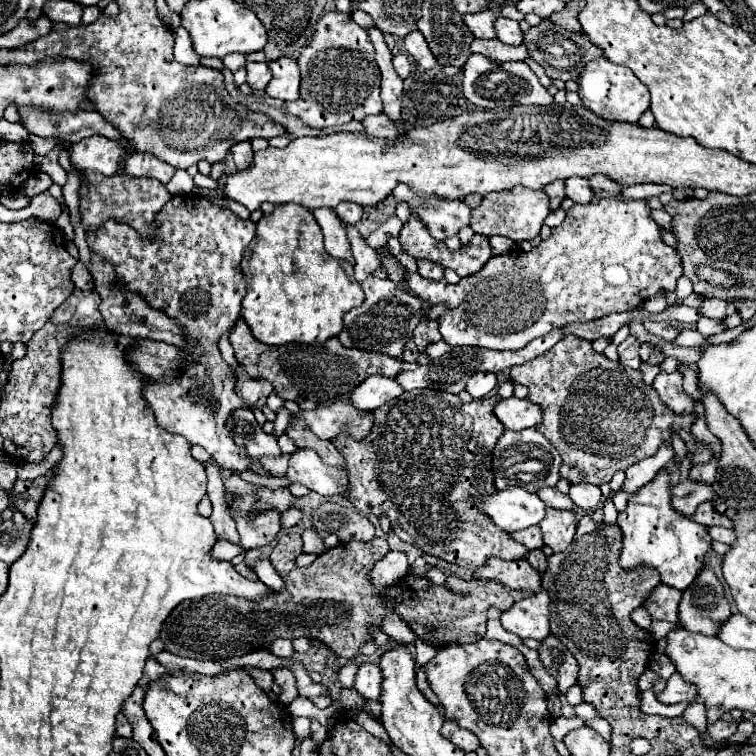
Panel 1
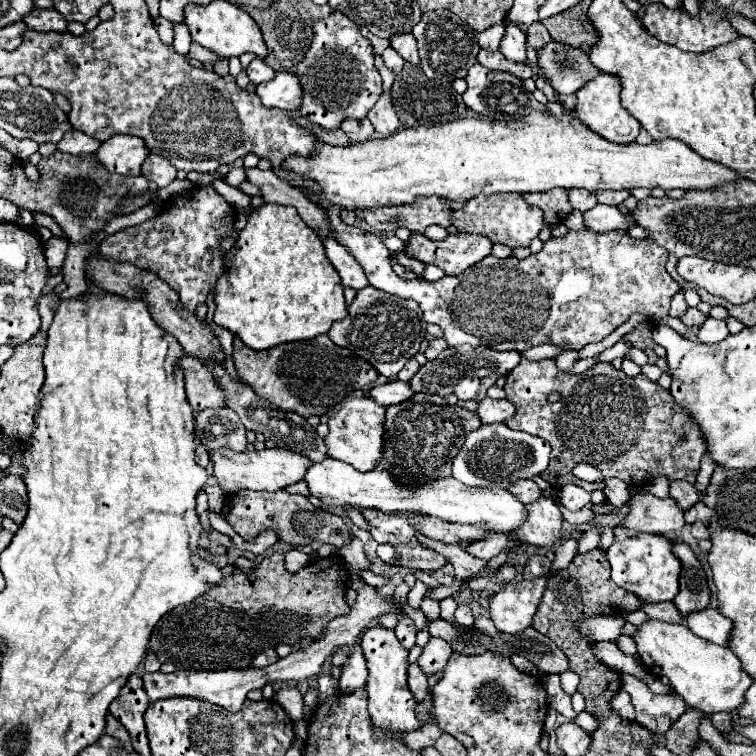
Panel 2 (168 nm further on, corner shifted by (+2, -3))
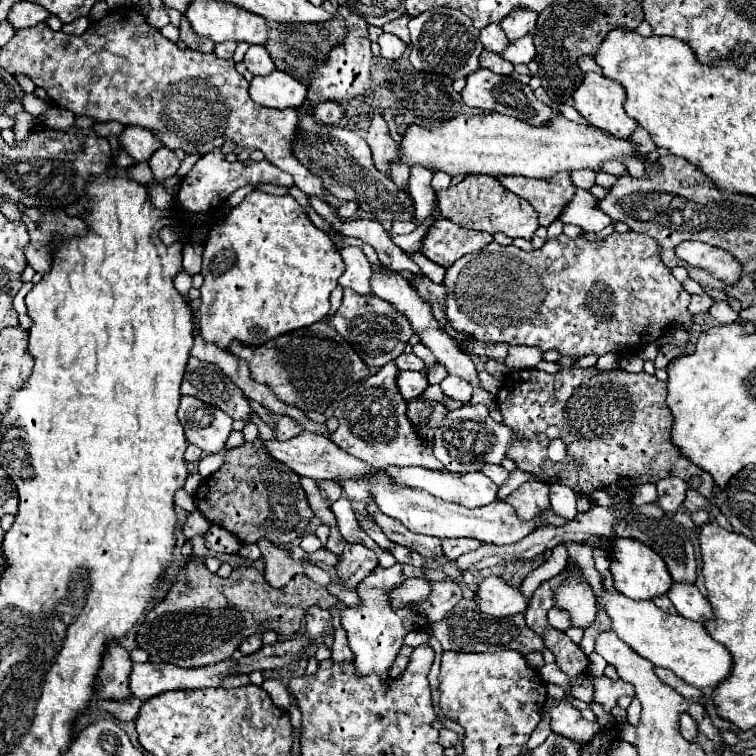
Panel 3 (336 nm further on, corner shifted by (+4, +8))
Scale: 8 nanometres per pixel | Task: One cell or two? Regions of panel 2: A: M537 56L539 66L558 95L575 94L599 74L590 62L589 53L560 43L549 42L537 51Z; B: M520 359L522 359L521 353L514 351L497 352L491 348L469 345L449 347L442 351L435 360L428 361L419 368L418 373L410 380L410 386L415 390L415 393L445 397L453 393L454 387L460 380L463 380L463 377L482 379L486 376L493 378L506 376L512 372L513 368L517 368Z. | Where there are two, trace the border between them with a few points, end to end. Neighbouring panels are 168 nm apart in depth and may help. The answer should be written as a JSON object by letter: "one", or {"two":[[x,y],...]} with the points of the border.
{"A":"one","B":"one"}

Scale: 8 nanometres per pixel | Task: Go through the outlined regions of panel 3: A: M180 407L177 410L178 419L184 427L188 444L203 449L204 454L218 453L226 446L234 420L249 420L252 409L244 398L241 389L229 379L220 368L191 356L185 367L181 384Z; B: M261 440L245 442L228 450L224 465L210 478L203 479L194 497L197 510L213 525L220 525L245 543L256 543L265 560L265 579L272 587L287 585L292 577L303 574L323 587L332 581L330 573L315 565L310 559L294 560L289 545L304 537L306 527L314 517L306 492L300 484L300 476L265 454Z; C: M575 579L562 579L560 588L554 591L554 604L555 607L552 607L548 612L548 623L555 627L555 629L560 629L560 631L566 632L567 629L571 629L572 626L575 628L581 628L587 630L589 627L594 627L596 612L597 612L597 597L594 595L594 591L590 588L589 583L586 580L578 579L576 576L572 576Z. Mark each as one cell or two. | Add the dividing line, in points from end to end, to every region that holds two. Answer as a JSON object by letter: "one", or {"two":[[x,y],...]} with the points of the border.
{"A":{"two":[[181,396],[183,394],[196,396],[223,410],[233,420]]},"B":{"two":[[258,543],[264,538],[277,546],[286,545],[288,547]]},"C":{"two":[[555,606],[563,608],[569,614],[572,625]]}}

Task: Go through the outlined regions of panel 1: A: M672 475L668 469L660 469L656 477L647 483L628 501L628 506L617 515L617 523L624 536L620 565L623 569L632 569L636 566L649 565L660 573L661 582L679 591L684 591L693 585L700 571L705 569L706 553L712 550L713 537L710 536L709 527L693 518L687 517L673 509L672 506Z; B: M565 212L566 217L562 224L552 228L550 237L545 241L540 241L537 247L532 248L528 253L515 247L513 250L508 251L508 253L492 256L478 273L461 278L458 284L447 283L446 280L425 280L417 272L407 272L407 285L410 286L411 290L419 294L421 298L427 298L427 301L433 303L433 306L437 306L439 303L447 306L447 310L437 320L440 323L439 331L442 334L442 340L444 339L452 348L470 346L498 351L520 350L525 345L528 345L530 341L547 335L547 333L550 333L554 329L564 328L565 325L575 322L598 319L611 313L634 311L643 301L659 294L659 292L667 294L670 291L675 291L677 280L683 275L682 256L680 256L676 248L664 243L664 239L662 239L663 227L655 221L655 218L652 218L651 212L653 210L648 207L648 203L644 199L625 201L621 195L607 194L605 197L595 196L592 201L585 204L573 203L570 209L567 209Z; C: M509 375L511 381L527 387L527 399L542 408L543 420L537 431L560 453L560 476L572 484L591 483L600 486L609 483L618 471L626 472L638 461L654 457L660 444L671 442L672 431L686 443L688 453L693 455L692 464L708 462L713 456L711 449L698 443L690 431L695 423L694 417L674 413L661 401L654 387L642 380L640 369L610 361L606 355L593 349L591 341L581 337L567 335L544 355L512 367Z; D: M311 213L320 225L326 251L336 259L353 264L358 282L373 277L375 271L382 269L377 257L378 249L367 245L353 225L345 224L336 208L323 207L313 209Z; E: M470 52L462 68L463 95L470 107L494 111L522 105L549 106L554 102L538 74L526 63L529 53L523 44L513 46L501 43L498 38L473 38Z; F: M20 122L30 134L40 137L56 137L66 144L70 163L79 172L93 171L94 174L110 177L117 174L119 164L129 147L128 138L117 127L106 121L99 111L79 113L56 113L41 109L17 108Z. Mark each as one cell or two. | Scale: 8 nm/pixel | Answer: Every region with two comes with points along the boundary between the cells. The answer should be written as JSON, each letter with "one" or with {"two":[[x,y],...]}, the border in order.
{"A":"one","B":"one","C":"one","D":{"two":[[345,224],[350,244],[354,264]]},"E":{"two":[[471,53],[480,52],[500,62],[525,60]]},"F":{"two":[[66,145],[88,136],[99,134],[117,140],[127,147]]}}

